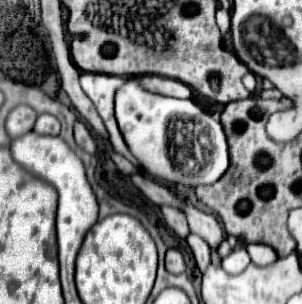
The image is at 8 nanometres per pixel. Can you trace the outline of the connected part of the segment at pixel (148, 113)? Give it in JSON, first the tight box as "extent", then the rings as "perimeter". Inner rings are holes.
{"extent":[116,77,228,187],"perimeter":[[[128,77],[116,91],[116,121],[126,145],[142,161],[142,169],[158,181],[196,187],[218,181],[228,169],[228,143],[222,125],[192,99],[150,93],[136,77]]]}

